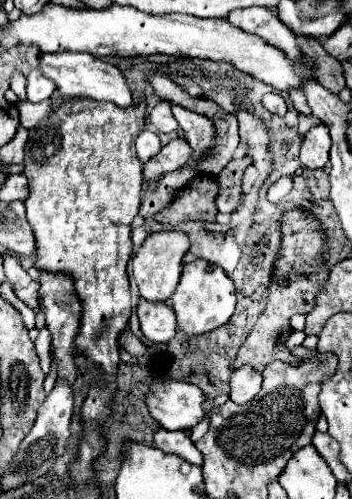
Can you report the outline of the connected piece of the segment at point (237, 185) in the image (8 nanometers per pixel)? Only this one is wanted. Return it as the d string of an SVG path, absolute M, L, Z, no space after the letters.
M250 157L244 159L232 159L220 173L218 173L218 183L220 183L220 195L216 199L218 203L218 211L220 213L232 213L238 203L240 203L240 195L242 195L242 175L246 171L246 167L252 165Z

